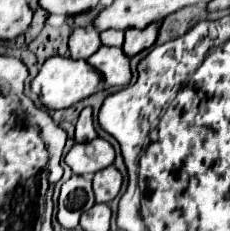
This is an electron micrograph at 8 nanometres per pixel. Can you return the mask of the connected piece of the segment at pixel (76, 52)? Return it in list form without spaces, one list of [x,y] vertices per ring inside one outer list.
[[[74,27],[70,33],[70,57],[72,59],[88,59],[100,49],[100,35],[94,27]]]

